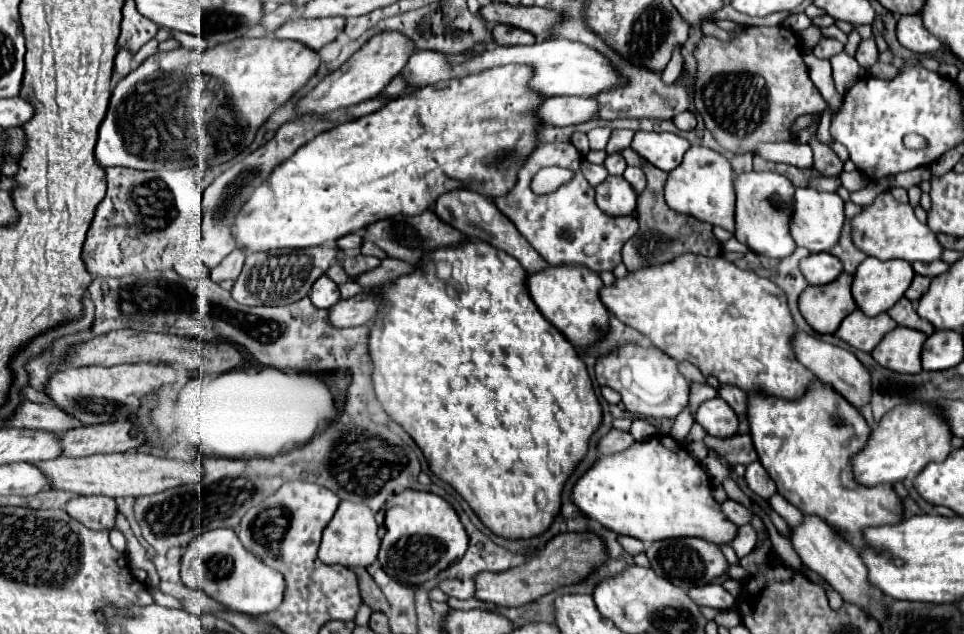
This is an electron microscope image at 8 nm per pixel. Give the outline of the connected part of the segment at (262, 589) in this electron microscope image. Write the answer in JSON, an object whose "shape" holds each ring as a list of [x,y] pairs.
{"shape":[[[213,529],[195,537],[181,559],[181,581],[191,589],[205,591],[227,609],[245,615],[261,615],[277,609],[285,589],[281,573],[263,565],[263,561],[243,549],[233,529]]]}

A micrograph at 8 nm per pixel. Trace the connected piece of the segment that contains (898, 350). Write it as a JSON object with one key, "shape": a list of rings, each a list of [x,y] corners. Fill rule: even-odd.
{"shape":[[[895,327],[871,351],[871,357],[887,369],[915,375],[921,371],[921,345],[925,339],[925,333],[907,327]]]}

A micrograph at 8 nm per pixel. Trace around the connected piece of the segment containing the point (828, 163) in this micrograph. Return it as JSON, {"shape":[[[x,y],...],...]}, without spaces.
{"shape":[[[813,135],[813,139],[809,141],[809,145],[811,145],[813,153],[817,155],[813,167],[815,167],[821,175],[825,175],[825,177],[837,177],[837,175],[843,171],[843,161],[837,157],[837,153],[835,153],[829,145],[817,141],[815,135]]]}

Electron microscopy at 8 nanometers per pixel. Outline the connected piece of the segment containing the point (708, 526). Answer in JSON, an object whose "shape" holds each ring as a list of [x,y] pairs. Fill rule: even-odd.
{"shape":[[[655,435],[655,437],[651,437],[649,441],[641,441],[641,443],[637,443],[637,445],[631,445],[629,449],[625,449],[625,451],[619,453],[619,455],[599,457],[597,463],[577,481],[577,485],[575,485],[575,489],[573,489],[573,503],[575,503],[589,519],[599,521],[605,529],[615,531],[615,533],[619,533],[619,535],[629,535],[629,537],[641,539],[641,541],[645,541],[645,543],[647,543],[647,541],[651,543],[651,541],[673,539],[673,537],[699,537],[699,539],[705,539],[705,541],[709,541],[709,543],[723,545],[723,543],[731,543],[731,541],[737,537],[737,529],[739,529],[735,523],[731,523],[731,521],[723,515],[721,505],[713,499],[713,495],[711,495],[711,481],[709,481],[709,475],[707,475],[707,471],[703,469],[703,465],[699,465],[699,461],[689,455],[689,451],[687,451],[685,445],[681,447],[681,445],[679,445],[673,437],[669,437],[669,435]]]}

